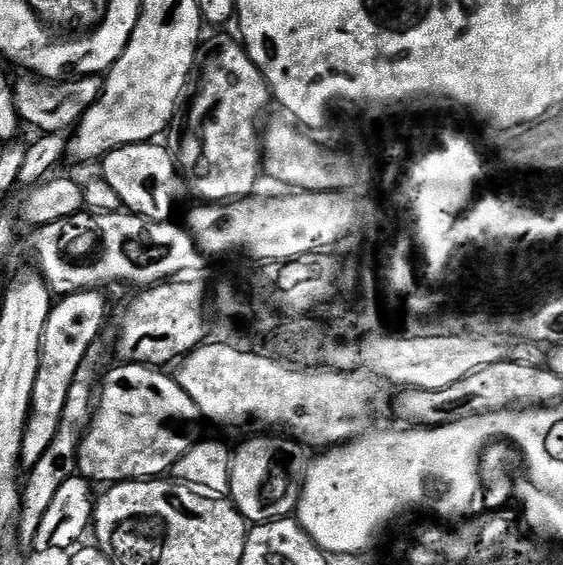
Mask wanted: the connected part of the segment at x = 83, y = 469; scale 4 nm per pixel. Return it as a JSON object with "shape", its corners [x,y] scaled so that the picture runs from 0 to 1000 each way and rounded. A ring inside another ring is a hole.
{"shape":[[[217,642],[208,648],[202,651],[197,648],[181,665],[178,690],[171,701],[167,740],[160,743],[160,756],[155,759],[151,773],[146,775],[146,786],[139,796],[137,839],[149,848],[158,848],[162,857],[167,858],[176,858],[174,855],[181,855],[179,858],[226,855],[231,848],[279,848],[307,835],[313,816],[320,816],[320,809],[327,809],[327,802],[334,802],[334,795],[345,789],[353,775],[352,749],[357,750],[361,747],[361,738],[348,717],[348,710],[341,710],[341,703],[334,703],[334,696],[327,696],[327,688],[320,688],[316,673],[307,662],[293,664],[297,660],[293,655],[261,650],[258,642]]]}

